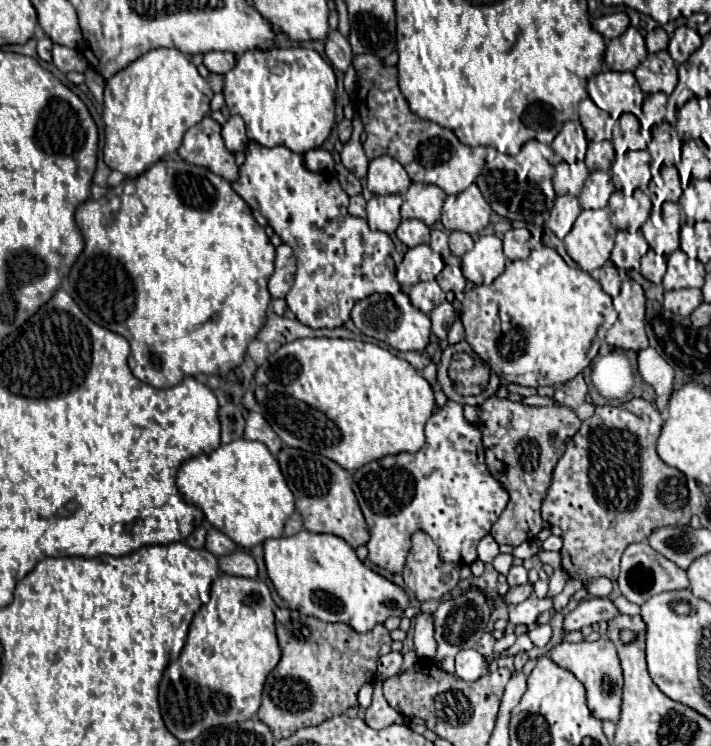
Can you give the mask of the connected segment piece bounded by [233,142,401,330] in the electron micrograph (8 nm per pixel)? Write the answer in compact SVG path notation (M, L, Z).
M251 142L239 178L233 182L233 190L251 208L257 208L269 220L269 226L283 240L283 244L289 244L293 248L297 256L297 274L295 284L287 292L285 300L287 308L301 324L313 330L341 328L349 320L349 314L359 300L375 292L393 296L401 290L401 284L395 278L395 264L391 264L391 252L395 250L393 240L385 232L371 232L367 220L349 216L349 196L333 174L307 170L301 156L287 148L263 148L261 144Z

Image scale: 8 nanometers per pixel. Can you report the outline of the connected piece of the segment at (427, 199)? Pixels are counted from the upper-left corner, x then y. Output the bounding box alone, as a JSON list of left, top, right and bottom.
[401,182,447,228]

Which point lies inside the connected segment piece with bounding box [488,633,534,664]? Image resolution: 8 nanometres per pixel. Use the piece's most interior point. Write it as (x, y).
(523, 643)

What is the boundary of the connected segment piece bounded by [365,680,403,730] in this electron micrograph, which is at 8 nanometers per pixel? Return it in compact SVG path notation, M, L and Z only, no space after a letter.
M377 680L377 682L375 682L375 690L373 690L373 702L371 702L371 706L365 710L365 722L367 722L371 728L375 728L375 730L403 722L401 716L399 716L399 712L395 712L395 710L387 704L387 700L383 698L381 686L383 686L383 680Z

